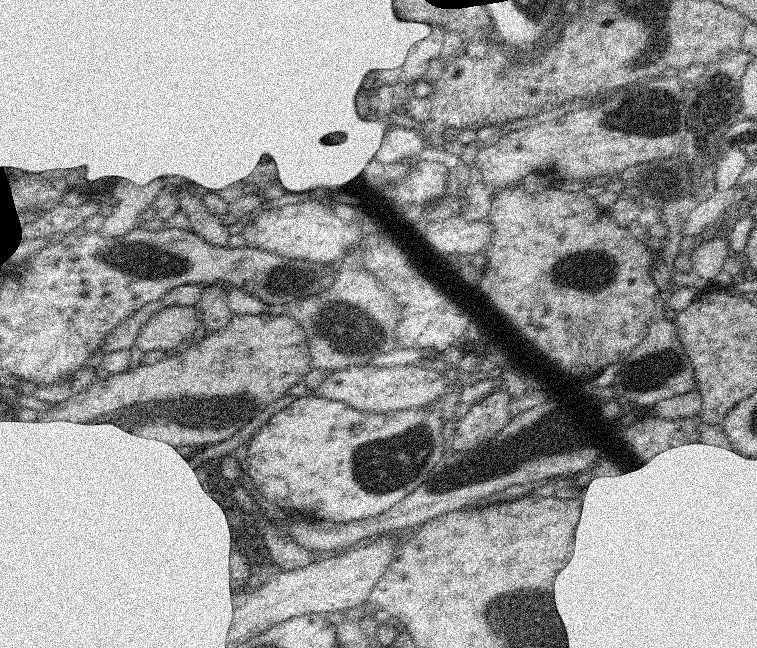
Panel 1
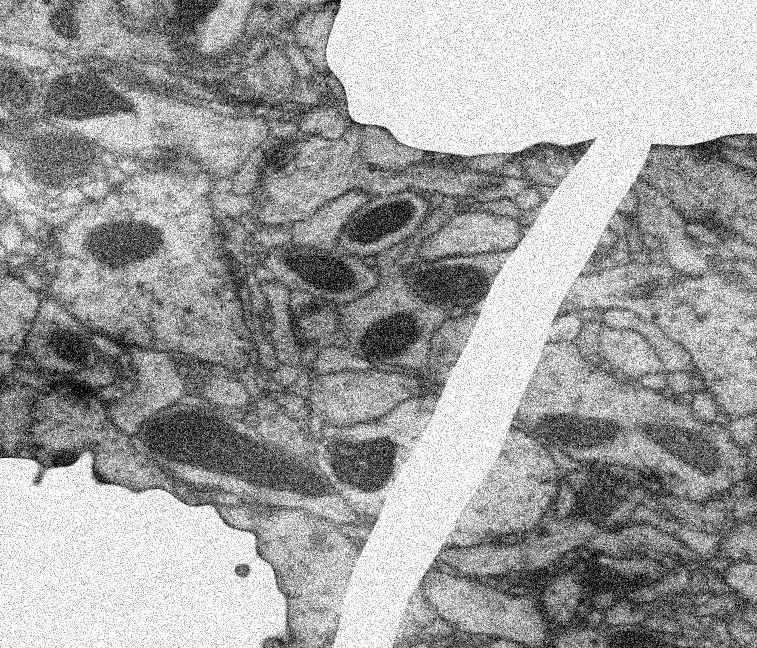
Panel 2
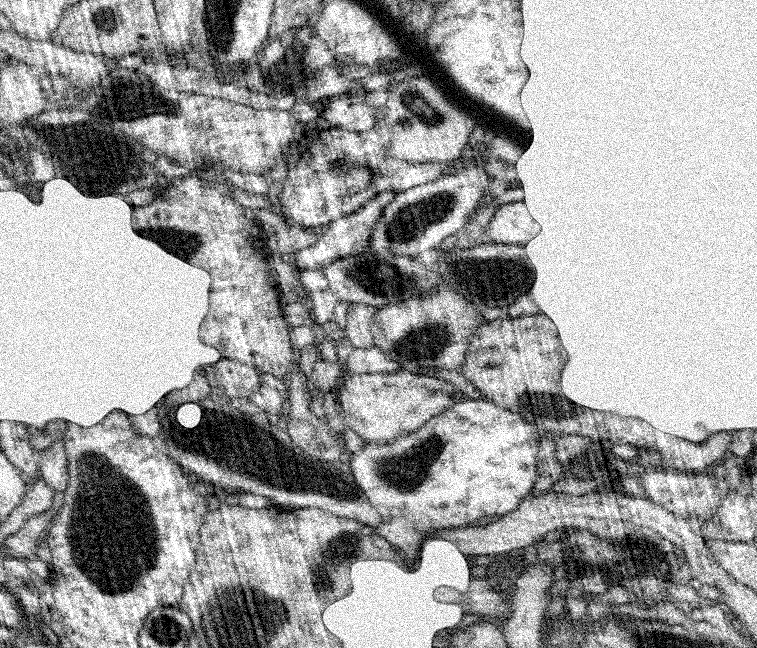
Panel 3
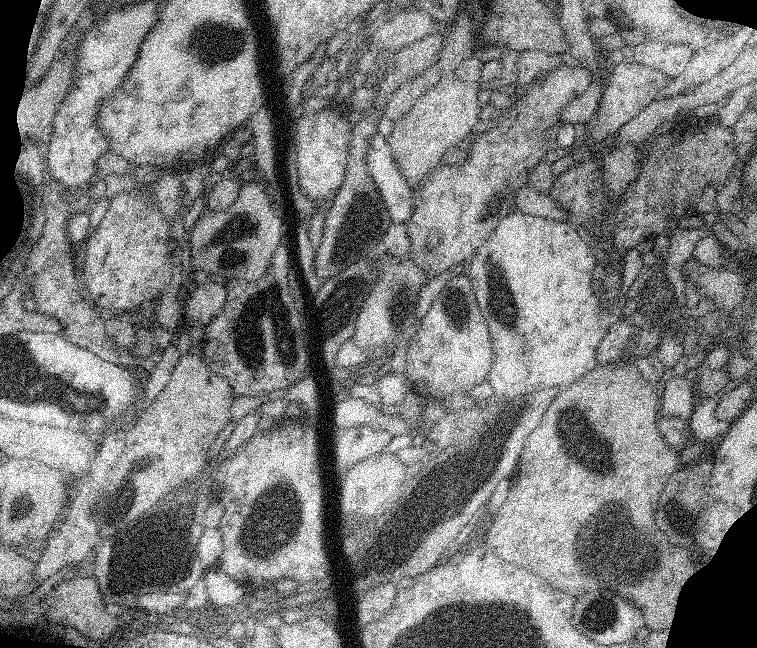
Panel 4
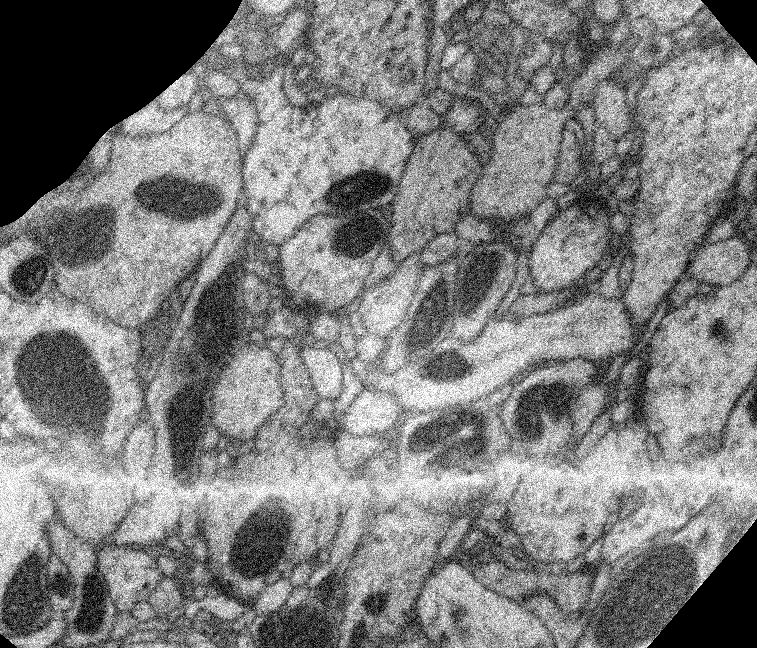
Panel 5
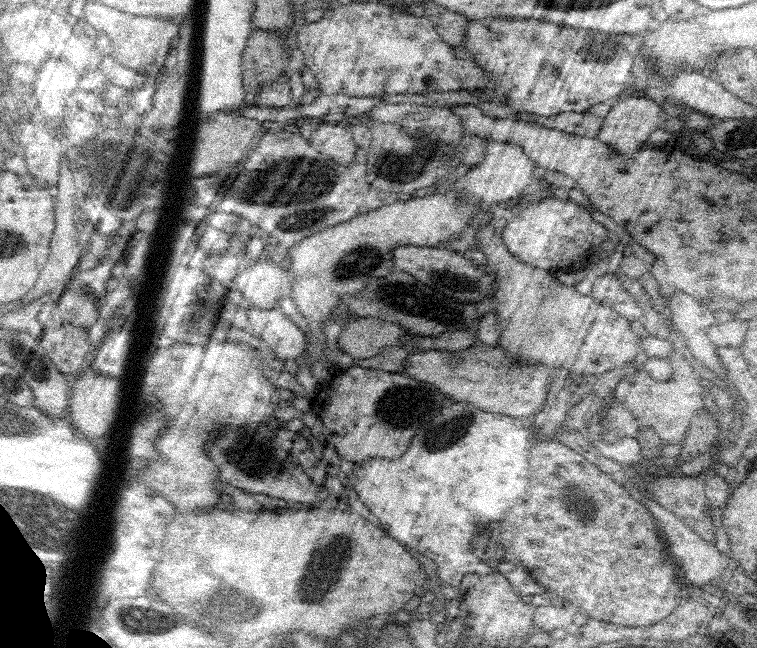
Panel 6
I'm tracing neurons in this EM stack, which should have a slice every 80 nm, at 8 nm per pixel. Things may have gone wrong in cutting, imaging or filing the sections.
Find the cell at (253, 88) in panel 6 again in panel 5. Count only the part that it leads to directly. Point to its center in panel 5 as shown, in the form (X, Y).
(567, 591)

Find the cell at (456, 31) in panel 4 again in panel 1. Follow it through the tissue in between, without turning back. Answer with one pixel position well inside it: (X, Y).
(167, 328)

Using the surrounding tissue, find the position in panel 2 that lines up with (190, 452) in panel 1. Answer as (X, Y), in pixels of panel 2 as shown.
(603, 472)

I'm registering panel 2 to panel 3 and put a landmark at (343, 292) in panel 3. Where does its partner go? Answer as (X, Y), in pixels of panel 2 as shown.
(304, 290)

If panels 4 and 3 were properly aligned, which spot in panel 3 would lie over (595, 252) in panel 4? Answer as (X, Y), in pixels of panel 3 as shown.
(520, 512)

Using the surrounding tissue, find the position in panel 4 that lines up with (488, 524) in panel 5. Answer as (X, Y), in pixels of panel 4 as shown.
(160, 323)

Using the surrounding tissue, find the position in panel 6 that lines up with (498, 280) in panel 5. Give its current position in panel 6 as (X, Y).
(471, 270)

